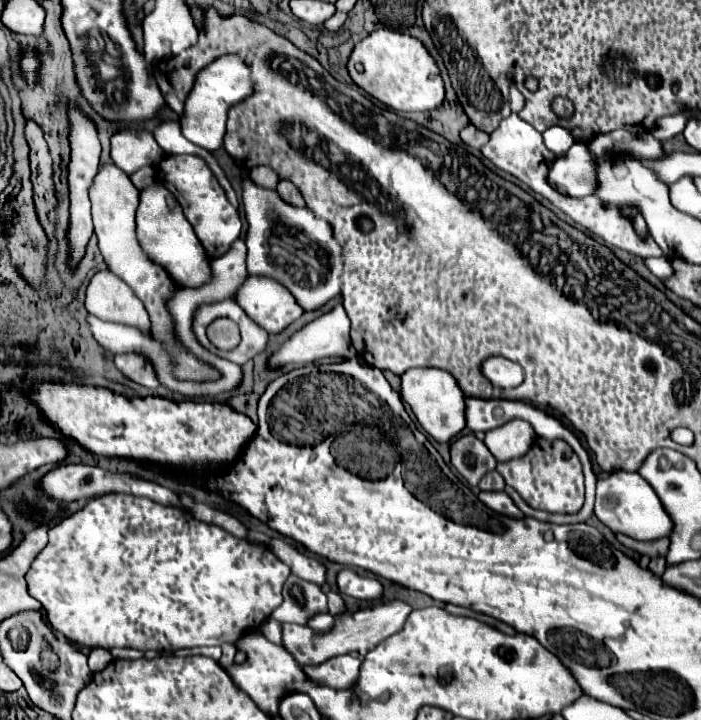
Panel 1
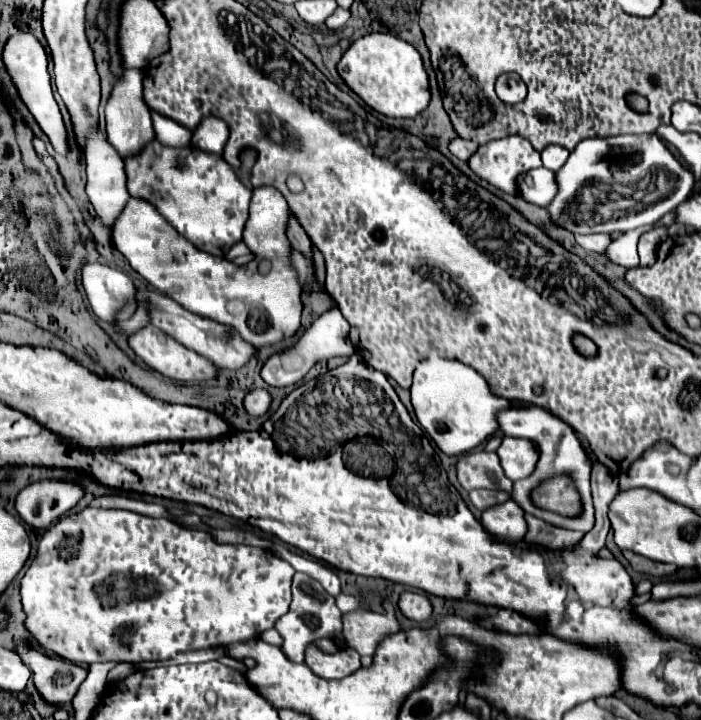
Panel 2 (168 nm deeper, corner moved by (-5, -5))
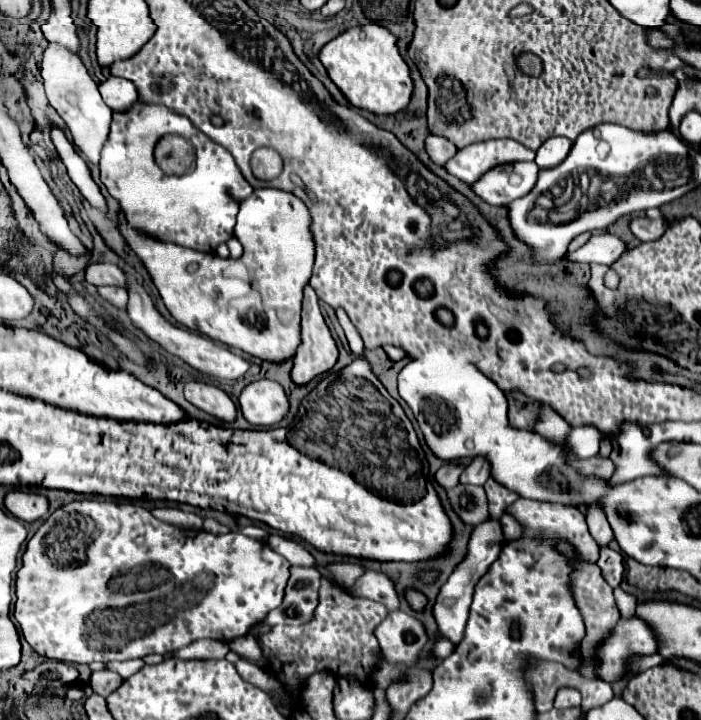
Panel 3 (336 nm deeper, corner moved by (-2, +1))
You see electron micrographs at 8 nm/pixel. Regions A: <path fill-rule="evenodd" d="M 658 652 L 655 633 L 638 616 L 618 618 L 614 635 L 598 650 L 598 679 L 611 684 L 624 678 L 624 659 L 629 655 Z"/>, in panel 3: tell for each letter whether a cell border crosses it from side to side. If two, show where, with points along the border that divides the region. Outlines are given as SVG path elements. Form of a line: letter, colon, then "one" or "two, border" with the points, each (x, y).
A: one

